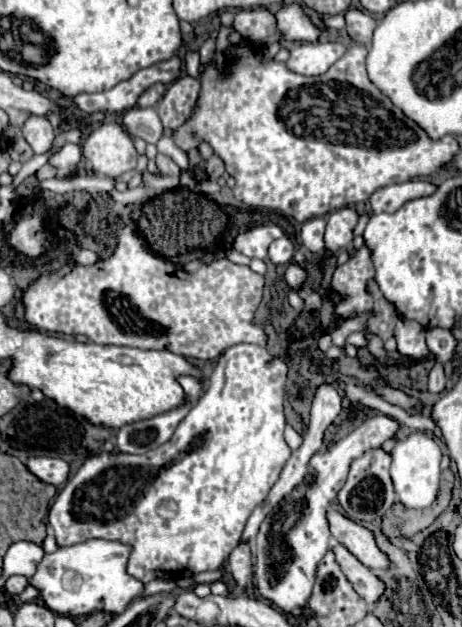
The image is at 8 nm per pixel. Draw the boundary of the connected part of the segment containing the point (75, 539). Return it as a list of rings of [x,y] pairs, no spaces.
[[[235,344],[229,350],[225,350],[219,360],[217,366],[213,368],[207,388],[203,392],[203,396],[191,406],[189,414],[179,422],[173,438],[151,450],[149,454],[121,454],[121,452],[101,452],[97,456],[87,458],[81,468],[77,470],[77,474],[63,486],[63,490],[57,494],[53,506],[49,508],[49,524],[55,532],[55,540],[57,546],[71,546],[71,544],[79,544],[91,538],[103,538],[103,540],[117,540],[121,544],[129,544],[131,546],[131,554],[129,554],[129,562],[127,562],[127,572],[141,580],[141,582],[151,582],[155,578],[167,578],[167,580],[179,580],[179,578],[189,578],[193,574],[205,572],[205,570],[215,570],[219,568],[229,554],[233,552],[233,548],[237,546],[237,542],[241,540],[245,522],[249,518],[249,514],[253,512],[255,506],[259,506],[267,492],[271,490],[273,482],[277,482],[279,472],[283,470],[285,462],[291,456],[291,450],[283,438],[283,430],[285,430],[285,414],[283,414],[283,400],[285,400],[285,382],[287,382],[287,366],[271,356],[263,346],[257,344]]]

